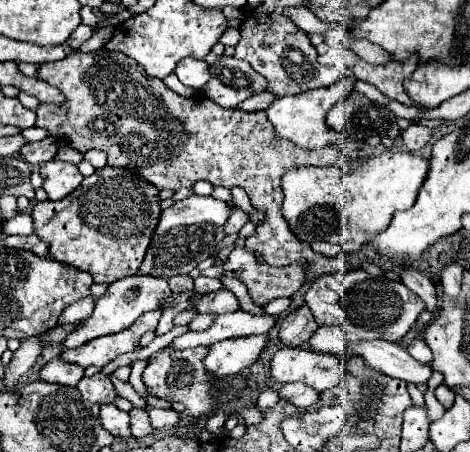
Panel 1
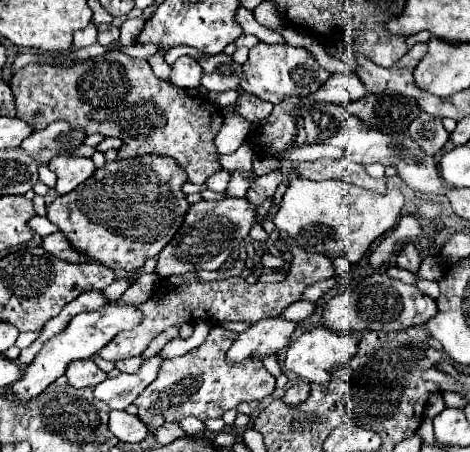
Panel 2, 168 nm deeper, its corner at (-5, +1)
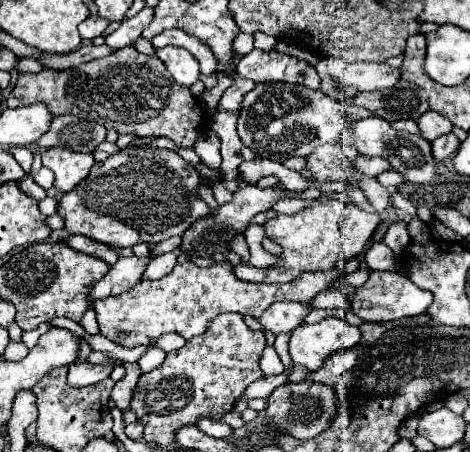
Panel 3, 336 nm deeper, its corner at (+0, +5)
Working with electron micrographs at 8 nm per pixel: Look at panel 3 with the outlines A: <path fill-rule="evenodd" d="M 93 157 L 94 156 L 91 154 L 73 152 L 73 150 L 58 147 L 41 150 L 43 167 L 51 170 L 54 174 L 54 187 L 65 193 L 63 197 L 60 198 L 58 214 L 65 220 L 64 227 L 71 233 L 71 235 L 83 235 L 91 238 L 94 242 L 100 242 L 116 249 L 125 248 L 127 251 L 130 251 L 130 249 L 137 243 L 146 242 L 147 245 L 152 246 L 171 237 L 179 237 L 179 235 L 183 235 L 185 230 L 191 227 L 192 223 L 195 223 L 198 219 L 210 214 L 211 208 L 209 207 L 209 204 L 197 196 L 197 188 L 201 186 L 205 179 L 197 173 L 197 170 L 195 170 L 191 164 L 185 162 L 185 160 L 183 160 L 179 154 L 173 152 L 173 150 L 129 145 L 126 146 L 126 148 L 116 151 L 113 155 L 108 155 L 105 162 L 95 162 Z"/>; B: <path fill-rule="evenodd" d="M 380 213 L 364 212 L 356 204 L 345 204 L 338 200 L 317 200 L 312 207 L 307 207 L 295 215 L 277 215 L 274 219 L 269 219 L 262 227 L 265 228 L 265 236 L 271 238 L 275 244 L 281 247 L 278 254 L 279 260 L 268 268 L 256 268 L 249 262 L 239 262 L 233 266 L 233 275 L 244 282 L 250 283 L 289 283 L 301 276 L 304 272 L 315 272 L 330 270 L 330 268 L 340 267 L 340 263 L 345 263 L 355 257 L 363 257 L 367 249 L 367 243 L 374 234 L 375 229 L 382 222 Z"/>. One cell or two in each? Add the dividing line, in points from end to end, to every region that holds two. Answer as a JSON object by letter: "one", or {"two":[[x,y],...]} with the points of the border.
{"A":{"two":[[95,162],[90,167],[87,175],[73,189],[65,193]]},"B":"one"}

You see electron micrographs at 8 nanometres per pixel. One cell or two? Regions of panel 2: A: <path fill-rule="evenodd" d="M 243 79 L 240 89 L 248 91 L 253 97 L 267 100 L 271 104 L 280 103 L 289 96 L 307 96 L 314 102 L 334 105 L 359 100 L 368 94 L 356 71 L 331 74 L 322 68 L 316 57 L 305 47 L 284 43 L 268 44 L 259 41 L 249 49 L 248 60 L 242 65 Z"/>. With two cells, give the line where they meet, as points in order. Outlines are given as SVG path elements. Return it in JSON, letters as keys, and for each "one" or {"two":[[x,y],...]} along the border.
{"A":{"two":[[331,75],[317,90],[306,95]]}}

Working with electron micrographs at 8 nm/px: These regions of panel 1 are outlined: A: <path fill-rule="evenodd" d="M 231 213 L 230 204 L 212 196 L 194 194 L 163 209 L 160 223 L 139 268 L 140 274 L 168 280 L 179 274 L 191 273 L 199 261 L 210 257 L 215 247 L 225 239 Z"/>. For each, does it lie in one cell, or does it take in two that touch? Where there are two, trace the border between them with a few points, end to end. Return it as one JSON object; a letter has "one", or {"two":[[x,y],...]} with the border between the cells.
{"A":"one"}

